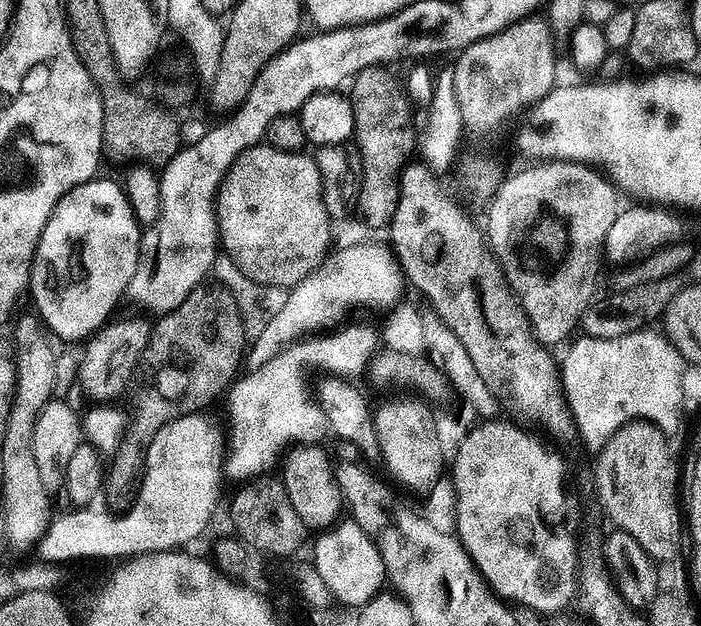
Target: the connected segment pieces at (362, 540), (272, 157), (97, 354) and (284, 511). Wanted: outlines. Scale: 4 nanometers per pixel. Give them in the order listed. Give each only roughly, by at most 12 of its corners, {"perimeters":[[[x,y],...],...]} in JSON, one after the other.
{"perimeters":[[[351,518],[310,554],[333,601],[361,609],[385,587],[382,554]],[[266,142],[216,193],[218,244],[291,290],[329,255],[311,155]],[[144,320],[92,333],[80,360],[92,400],[127,393],[151,333]],[[283,479],[243,483],[235,535],[256,553],[295,557],[310,529]]]}

